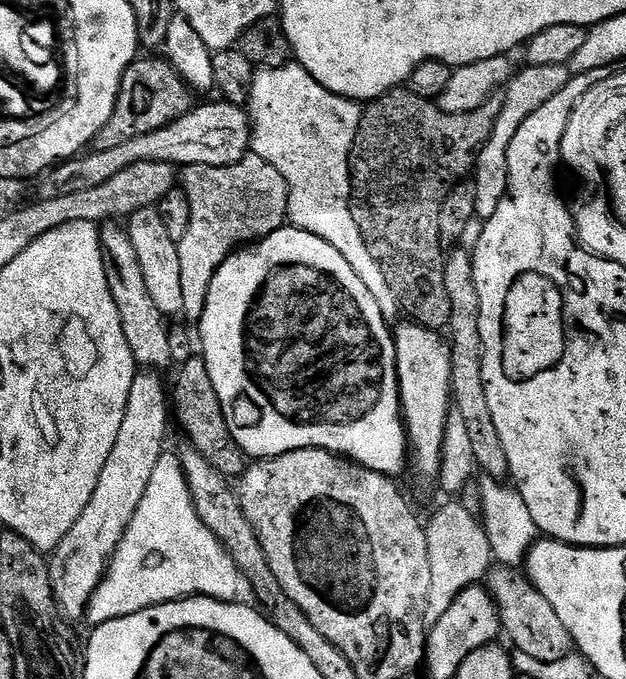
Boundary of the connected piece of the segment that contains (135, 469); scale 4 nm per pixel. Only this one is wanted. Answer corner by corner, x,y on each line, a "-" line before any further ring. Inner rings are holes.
152,370
137,371
134,382
130,386
130,398
126,398
126,418
122,418
122,430
118,430
118,438
114,441
114,450
110,450
110,458
106,458
106,466
102,466
102,478
98,478
98,486
94,486
94,495
90,497
86,510
82,510
82,518
70,526
70,534
62,538
62,542
51,553
48,573
54,590
56,605
60,607
60,615
69,622
83,621
86,616
88,599
104,579
108,570
108,562
114,550
134,518
134,510
138,510
138,502
142,502
142,494
146,494
146,486
150,484
150,474
154,474
154,466
158,458
166,451
164,439
170,428
170,394
166,384
159,380

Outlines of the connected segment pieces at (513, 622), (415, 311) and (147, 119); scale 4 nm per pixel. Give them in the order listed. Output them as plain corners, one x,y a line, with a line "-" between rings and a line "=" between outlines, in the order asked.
496,564
488,570
486,587
500,615
503,635
508,635
515,651
530,654
530,658
538,658
538,662
562,662
562,658
573,655
570,630
566,630
566,625
562,623
562,618
558,618
554,606
550,606
550,602
538,594
536,587
528,581
527,575
520,568
=
401,86
371,101
360,113
360,125
348,158
348,175
352,181
348,209
354,222
358,222
366,250
370,250
374,262
378,262
378,270
382,270
390,294
394,294
397,309
403,315
405,312
411,323
421,324
423,328
444,330
450,320
450,298
446,294
444,277
446,252
440,246
436,225
438,210
442,210
446,194
467,177
464,176
467,172
469,175
475,169
482,146
486,146
494,122
498,122
498,114
502,114
503,101
503,95
497,94
482,102
478,110
446,114
439,103
418,98
418,94
=
138,58
122,74
118,102
114,106
114,114
110,114
110,122
98,130
94,141
95,151
111,150
116,146
162,130
168,124
182,118
194,107
194,92
184,84
183,78
172,68
168,60
144,60

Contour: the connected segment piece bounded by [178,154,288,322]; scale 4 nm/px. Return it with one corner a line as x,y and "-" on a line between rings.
247,154
236,164
215,168
214,166
194,165
185,167
182,172
182,191
190,202
190,226
178,241
178,263
182,265
182,316
185,321
199,321
204,313
210,282
214,274
233,252
257,240
264,240
278,229
285,227
288,220
288,187
278,174
278,170
255,154

